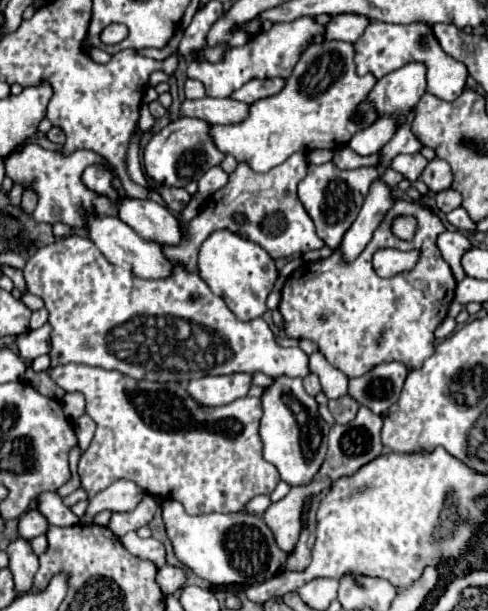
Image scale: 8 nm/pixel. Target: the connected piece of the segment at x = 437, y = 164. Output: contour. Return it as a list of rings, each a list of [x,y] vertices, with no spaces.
[[[434,158],[434,160],[428,162],[428,166],[424,168],[420,180],[422,180],[432,192],[448,190],[450,184],[452,184],[452,170],[450,170],[450,164],[444,162],[442,158]]]

